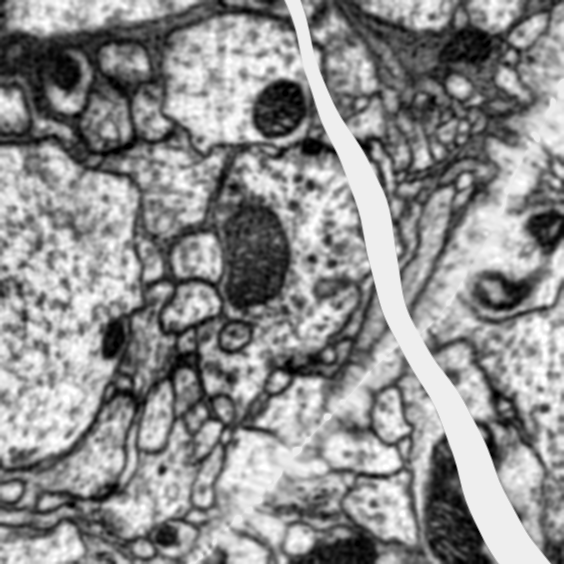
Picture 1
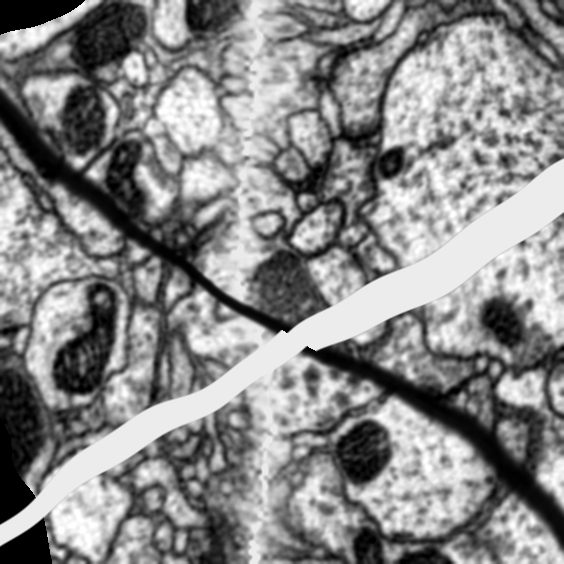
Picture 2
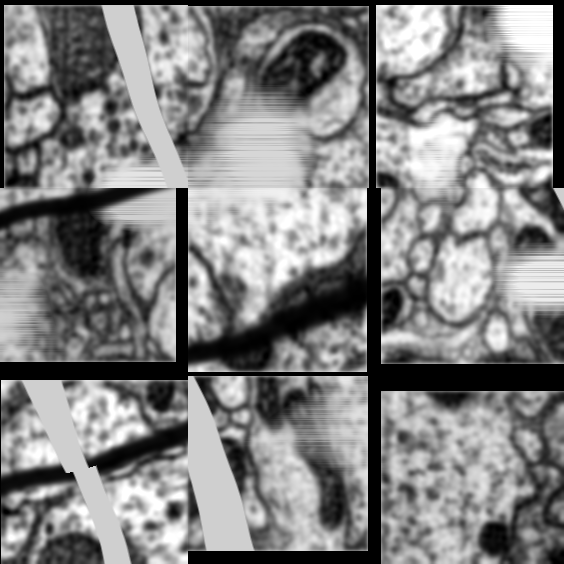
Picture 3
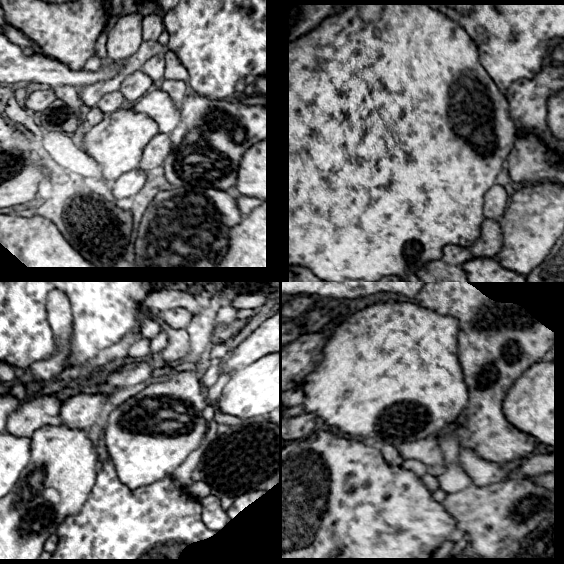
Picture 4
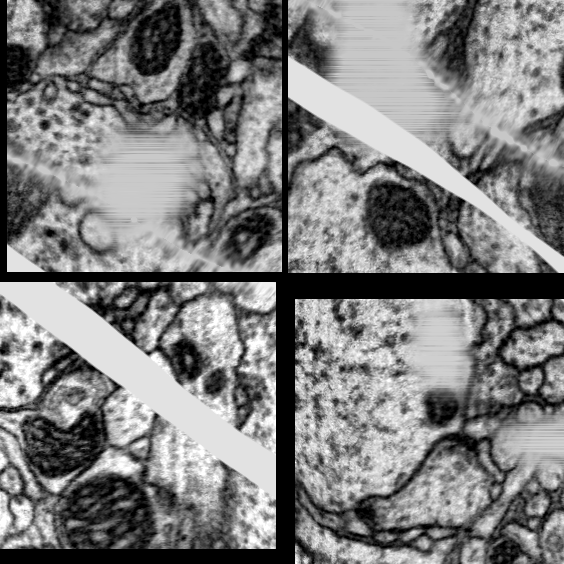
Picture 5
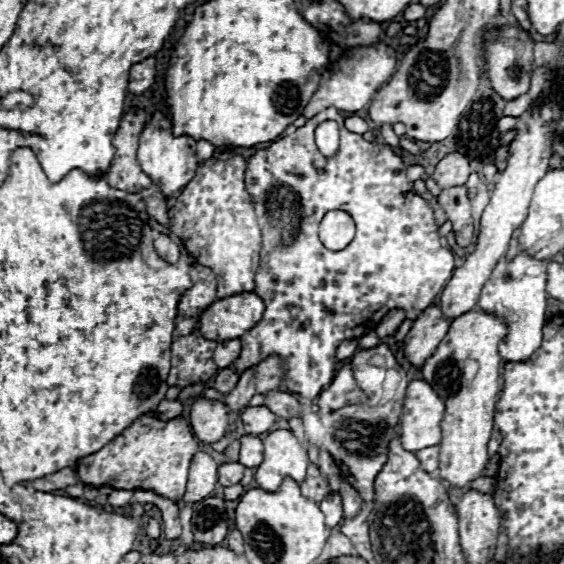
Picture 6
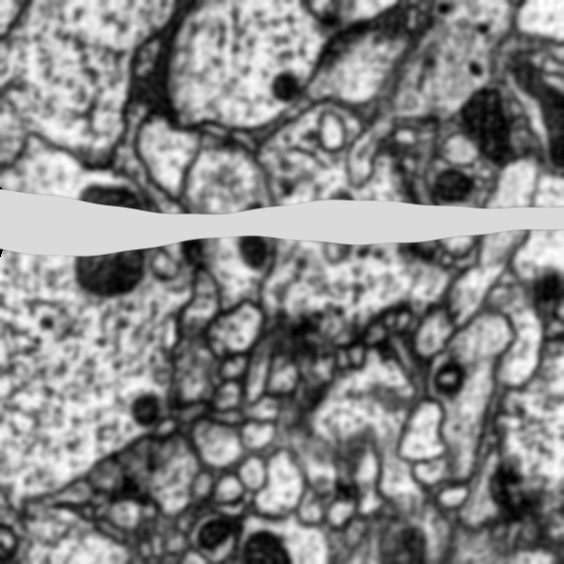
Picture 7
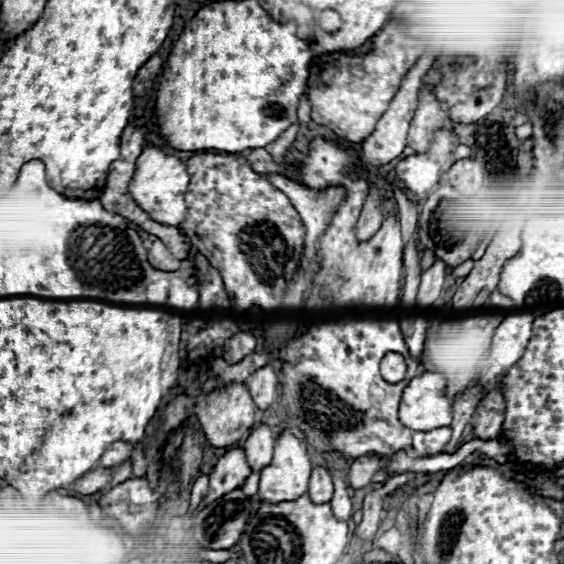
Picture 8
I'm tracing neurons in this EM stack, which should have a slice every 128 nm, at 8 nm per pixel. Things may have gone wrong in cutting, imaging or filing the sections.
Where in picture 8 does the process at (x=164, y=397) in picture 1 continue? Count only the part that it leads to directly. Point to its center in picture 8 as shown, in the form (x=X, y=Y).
(x=226, y=417)

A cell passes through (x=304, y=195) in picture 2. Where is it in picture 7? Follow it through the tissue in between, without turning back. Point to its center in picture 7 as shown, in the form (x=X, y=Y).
(x=230, y=369)

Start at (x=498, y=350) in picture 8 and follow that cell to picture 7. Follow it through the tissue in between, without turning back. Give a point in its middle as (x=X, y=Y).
(x=516, y=367)

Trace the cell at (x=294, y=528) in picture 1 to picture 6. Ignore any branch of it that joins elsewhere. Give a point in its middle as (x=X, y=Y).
(x=332, y=507)

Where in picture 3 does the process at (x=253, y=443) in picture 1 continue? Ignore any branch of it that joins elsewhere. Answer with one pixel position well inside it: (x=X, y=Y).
(x=461, y=276)

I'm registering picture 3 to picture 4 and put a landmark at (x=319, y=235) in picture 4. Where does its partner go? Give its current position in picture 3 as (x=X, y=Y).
(x=386, y=42)

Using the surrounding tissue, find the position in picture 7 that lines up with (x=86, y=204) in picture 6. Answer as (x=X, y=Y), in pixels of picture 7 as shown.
(x=87, y=181)

